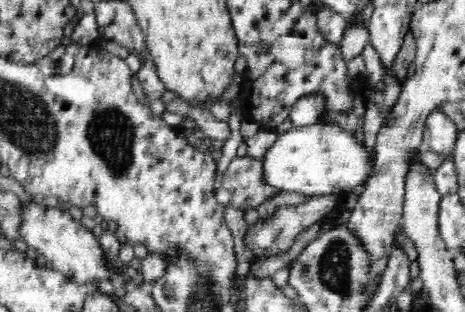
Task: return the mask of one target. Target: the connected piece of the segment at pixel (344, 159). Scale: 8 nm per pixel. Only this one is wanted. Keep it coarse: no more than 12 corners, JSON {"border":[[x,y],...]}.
{"border":[[340,126],[280,135],[271,188],[308,196],[366,183],[373,156]]}

